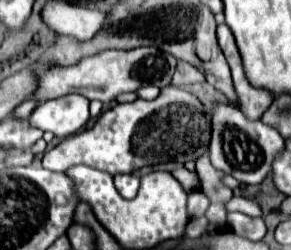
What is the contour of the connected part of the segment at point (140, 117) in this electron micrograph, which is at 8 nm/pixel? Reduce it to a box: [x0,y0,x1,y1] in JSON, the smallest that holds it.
[42,86,210,176]

